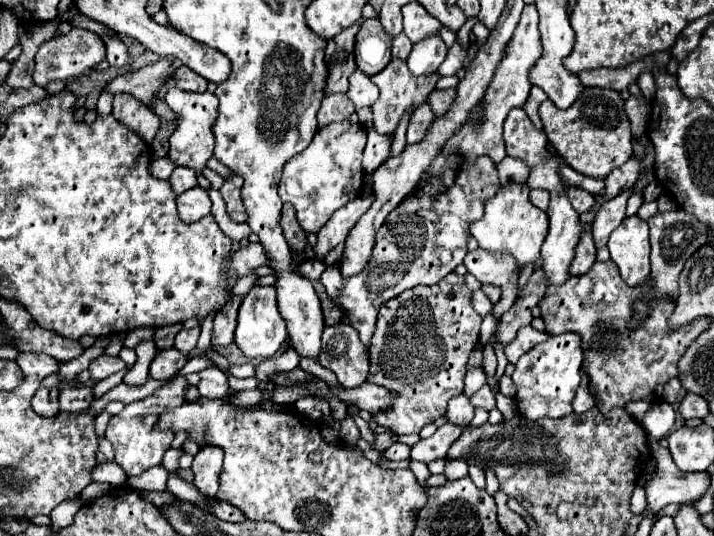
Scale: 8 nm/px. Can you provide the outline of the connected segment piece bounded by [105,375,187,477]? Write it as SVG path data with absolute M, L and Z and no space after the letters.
M177 375L173 381L169 381L167 385L163 385L153 395L149 395L149 397L145 397L141 401L125 405L125 409L119 415L113 415L109 419L105 437L113 443L115 463L119 463L123 467L123 471L127 473L127 477L139 475L145 469L161 463L165 451L169 449L169 445L173 441L173 433L153 431L153 423L157 421L159 413L163 413L169 407L179 407L179 403L185 401L185 387L187 387L187 379L181 377L181 375Z

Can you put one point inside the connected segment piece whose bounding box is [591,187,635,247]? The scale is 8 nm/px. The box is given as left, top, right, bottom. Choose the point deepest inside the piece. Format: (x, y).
(610, 216)

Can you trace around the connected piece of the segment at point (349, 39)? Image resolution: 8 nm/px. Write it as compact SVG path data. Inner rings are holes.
M355 23L347 31L341 31L335 39L327 41L325 65L327 65L329 77L325 85L325 95L347 93L349 75L357 69L353 59L353 45L355 45L355 35L359 31L359 25L361 23Z

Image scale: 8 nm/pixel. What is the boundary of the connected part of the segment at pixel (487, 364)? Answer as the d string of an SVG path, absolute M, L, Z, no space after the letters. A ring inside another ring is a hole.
M495 335L491 337L491 341L487 343L487 347L485 347L485 351L483 351L483 369L487 371L487 383L489 383L491 387L495 387L493 375L495 375L495 369L497 369L497 359L495 359L495 355L493 355L493 351L491 351L493 339L495 339Z

